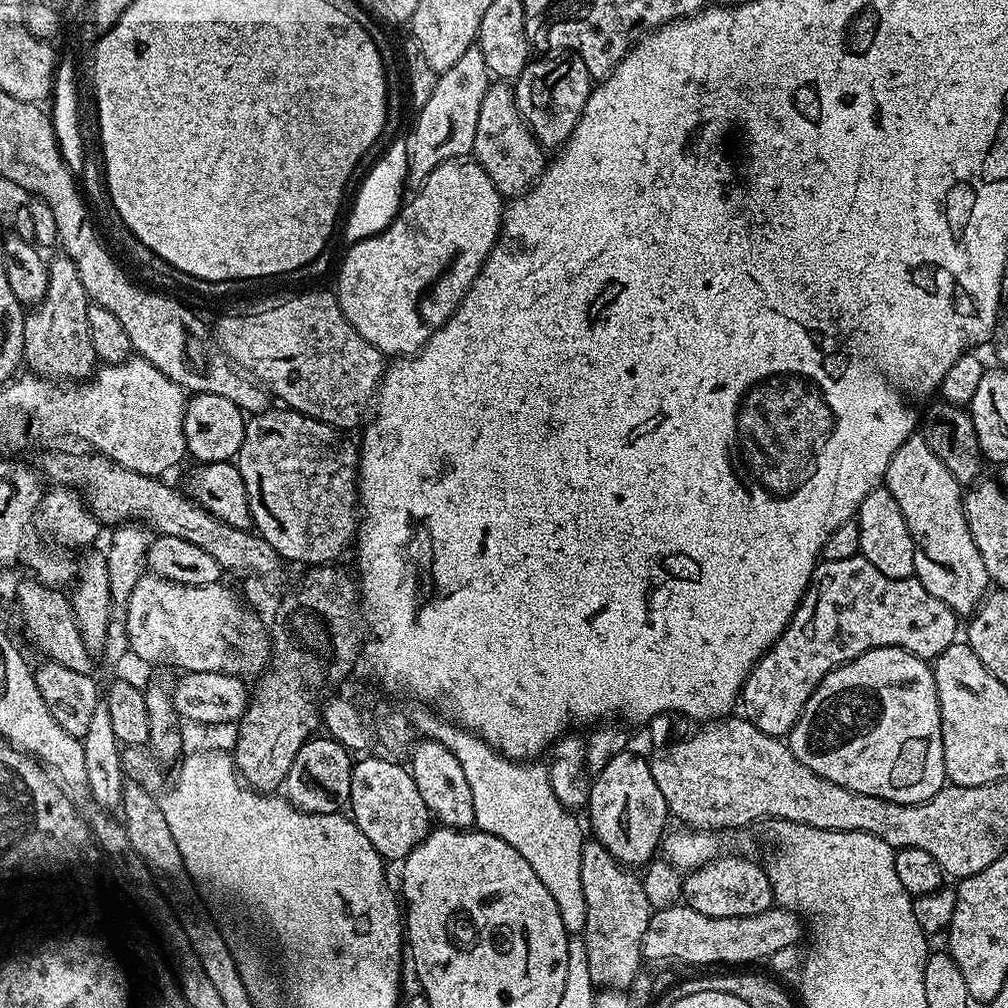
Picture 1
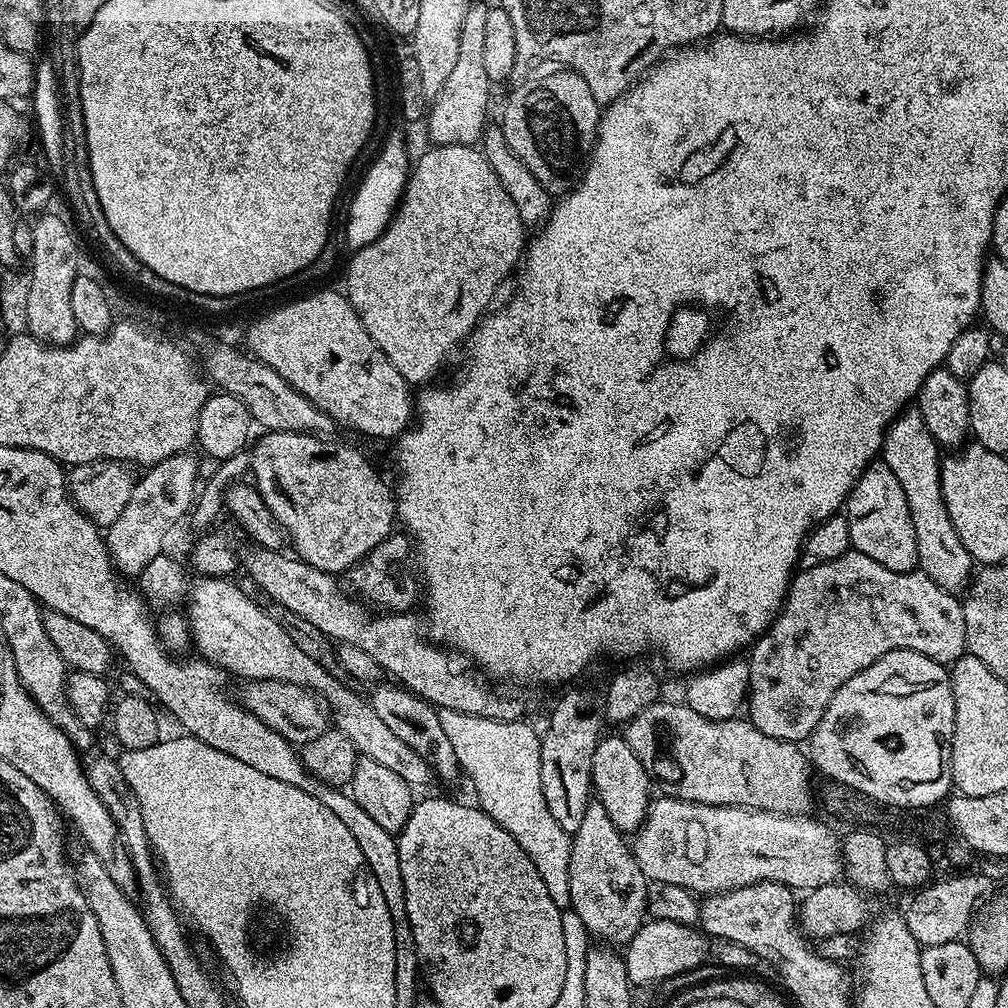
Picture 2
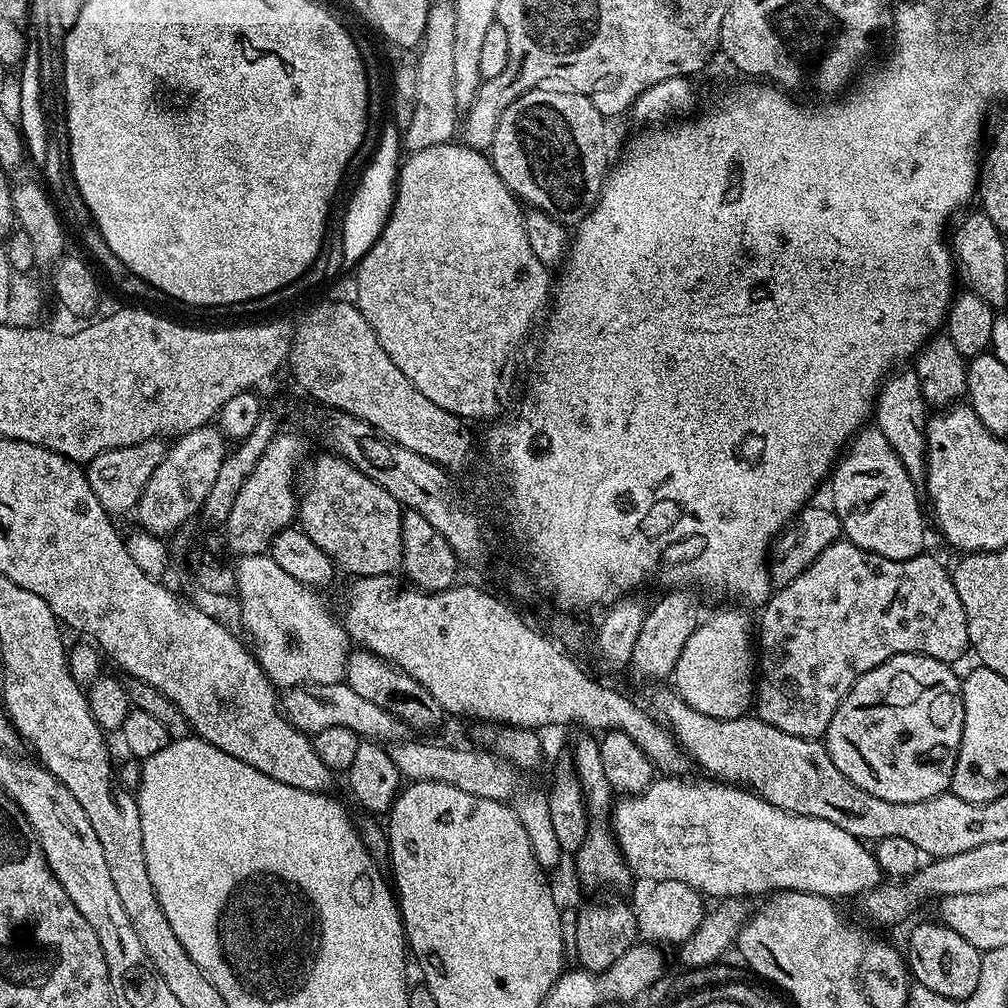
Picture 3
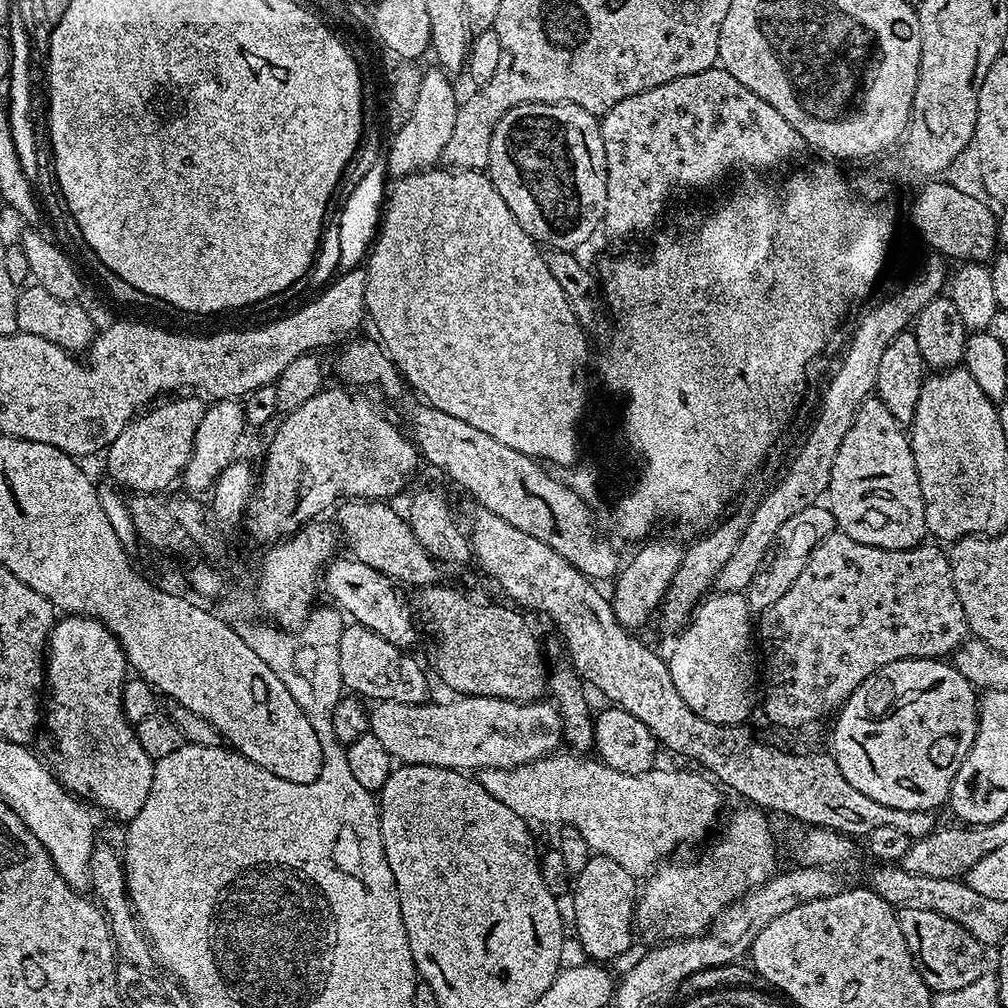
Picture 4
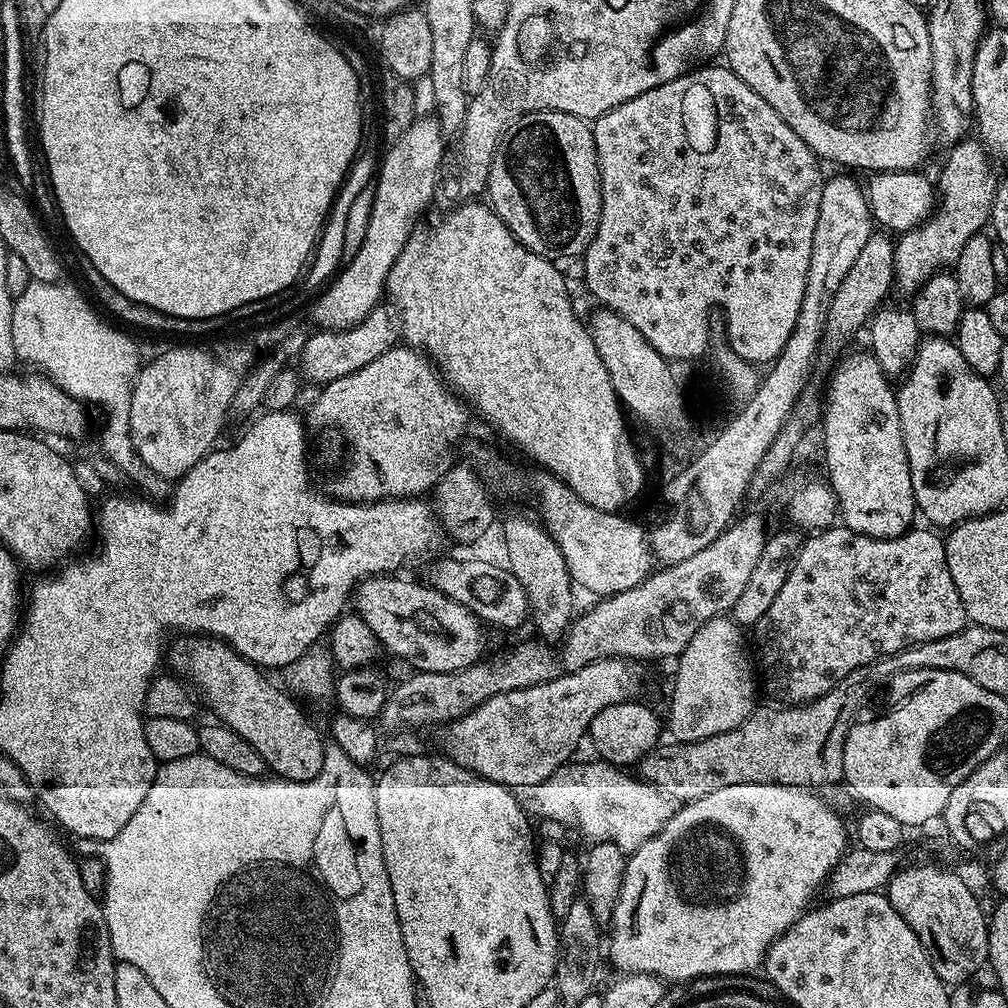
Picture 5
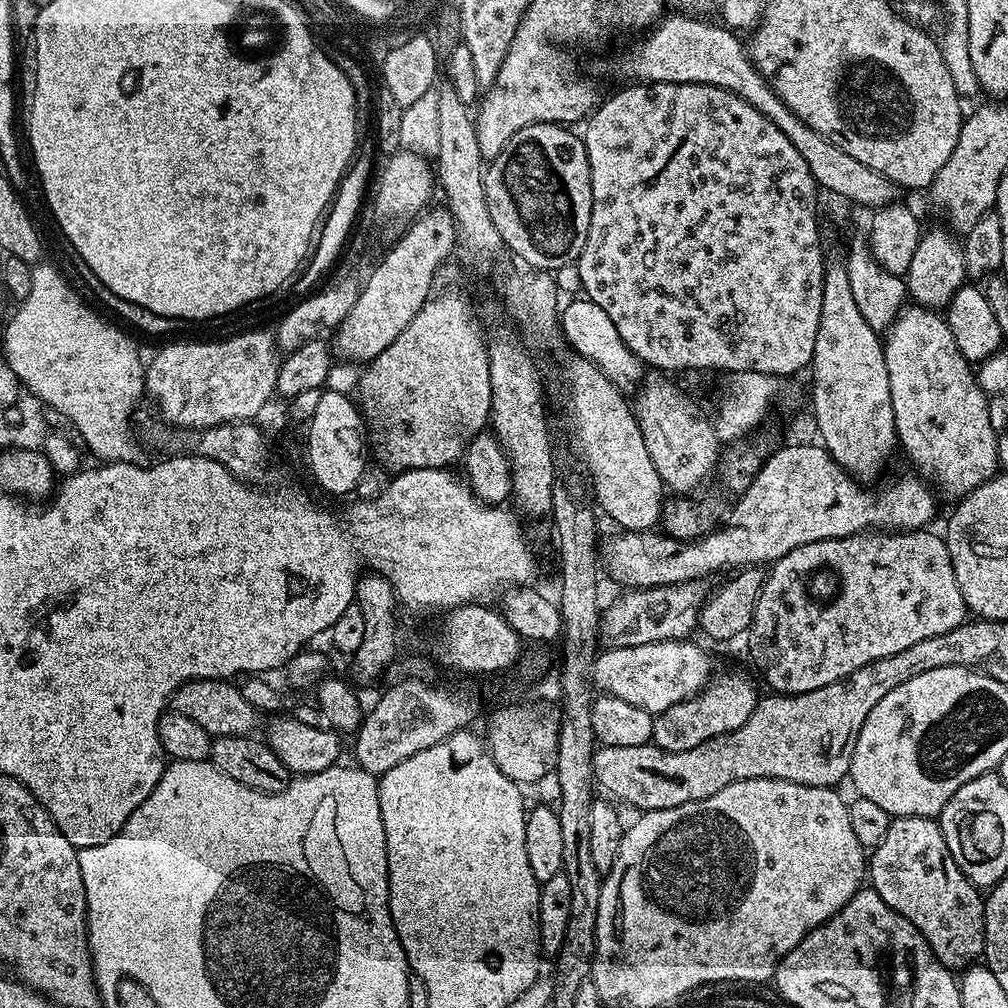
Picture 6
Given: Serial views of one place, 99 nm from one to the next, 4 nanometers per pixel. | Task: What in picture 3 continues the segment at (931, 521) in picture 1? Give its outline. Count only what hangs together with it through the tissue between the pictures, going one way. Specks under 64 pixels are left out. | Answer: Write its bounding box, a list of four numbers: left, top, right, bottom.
[874,371,930,486]

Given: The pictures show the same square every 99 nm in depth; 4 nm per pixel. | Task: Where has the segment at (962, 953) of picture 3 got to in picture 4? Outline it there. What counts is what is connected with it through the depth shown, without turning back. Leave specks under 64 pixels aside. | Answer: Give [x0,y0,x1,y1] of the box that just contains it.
[898,908,985,993]

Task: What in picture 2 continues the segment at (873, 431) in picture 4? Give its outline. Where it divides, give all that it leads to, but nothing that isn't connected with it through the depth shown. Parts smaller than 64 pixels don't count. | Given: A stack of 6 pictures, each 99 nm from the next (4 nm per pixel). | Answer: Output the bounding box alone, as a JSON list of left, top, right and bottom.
[846,462,919,572]

